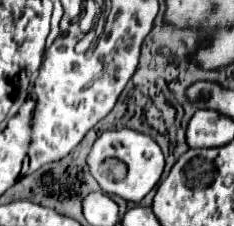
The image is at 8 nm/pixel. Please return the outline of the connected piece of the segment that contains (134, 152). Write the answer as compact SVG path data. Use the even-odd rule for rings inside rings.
M129 128L103 132L93 144L87 162L93 178L99 182L103 192L121 196L127 202L141 202L143 196L149 194L153 186L159 182L165 168L165 158L157 142L151 136Z

